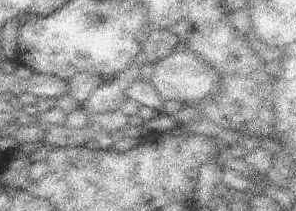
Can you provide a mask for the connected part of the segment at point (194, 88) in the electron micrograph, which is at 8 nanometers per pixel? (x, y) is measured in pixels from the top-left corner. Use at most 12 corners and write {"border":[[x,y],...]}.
{"border":[[189,49],[154,63],[161,101],[199,101],[219,91],[215,71]]}

